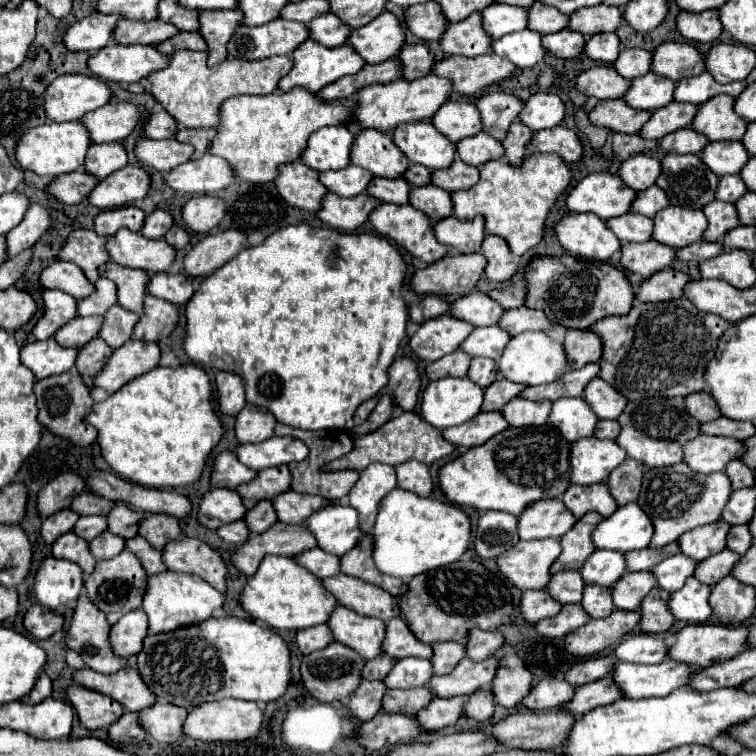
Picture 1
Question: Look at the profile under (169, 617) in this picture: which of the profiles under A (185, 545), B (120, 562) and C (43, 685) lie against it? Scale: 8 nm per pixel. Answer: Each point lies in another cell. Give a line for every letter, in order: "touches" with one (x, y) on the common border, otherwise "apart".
A: touches (198, 576)
B: touches (144, 592)
C: apart

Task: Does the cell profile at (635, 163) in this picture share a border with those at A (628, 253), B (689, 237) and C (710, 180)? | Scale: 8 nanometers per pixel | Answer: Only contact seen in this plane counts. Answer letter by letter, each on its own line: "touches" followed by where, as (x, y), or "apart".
A: apart
B: apart
C: touches (661, 172)

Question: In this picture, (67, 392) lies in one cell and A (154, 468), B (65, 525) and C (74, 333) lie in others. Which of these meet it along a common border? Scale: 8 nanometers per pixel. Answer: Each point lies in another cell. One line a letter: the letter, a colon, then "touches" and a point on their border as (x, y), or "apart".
A: touches (92, 424)
B: apart
C: apart

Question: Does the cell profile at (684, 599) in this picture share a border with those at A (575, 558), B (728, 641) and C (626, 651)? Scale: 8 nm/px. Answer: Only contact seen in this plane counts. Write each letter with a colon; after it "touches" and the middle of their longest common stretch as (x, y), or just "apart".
A: apart
B: touches (699, 623)
C: apart

